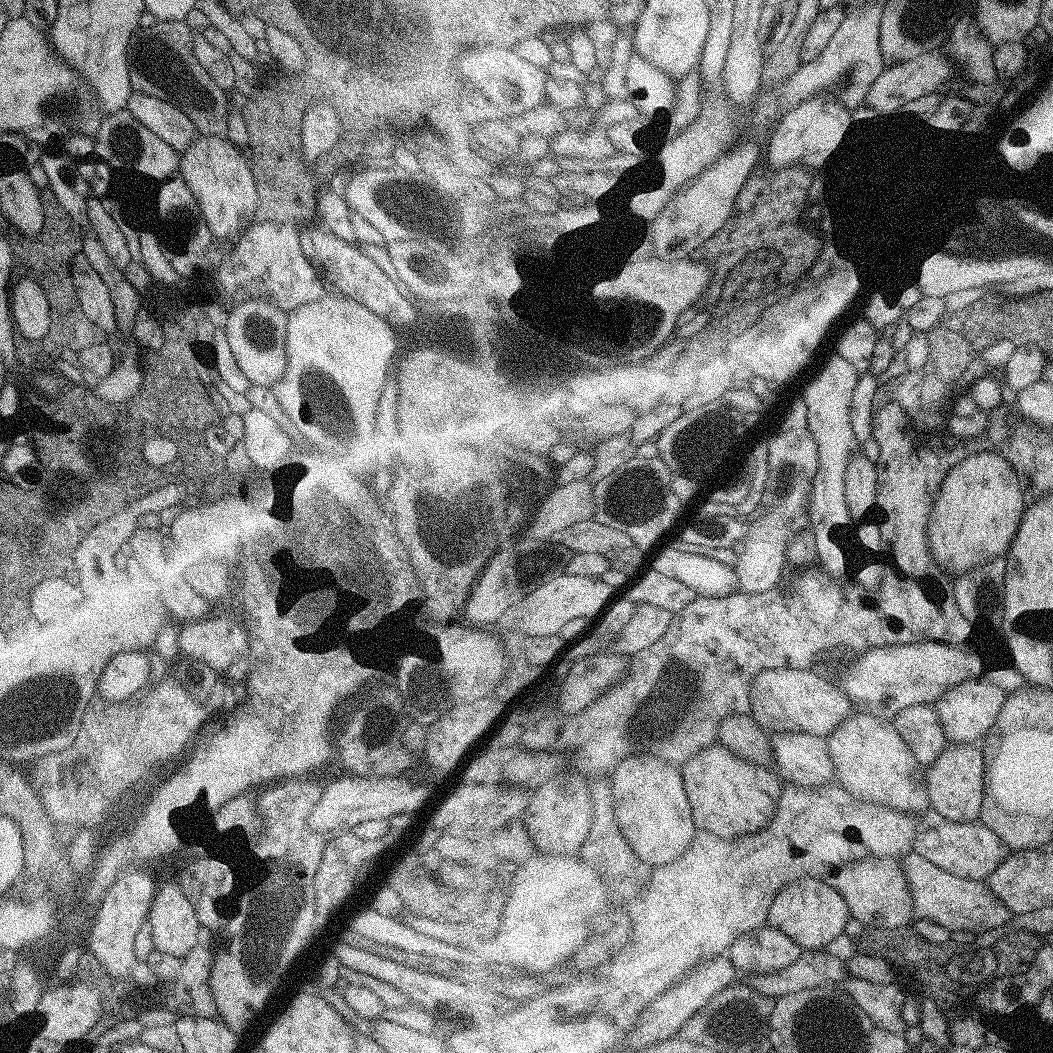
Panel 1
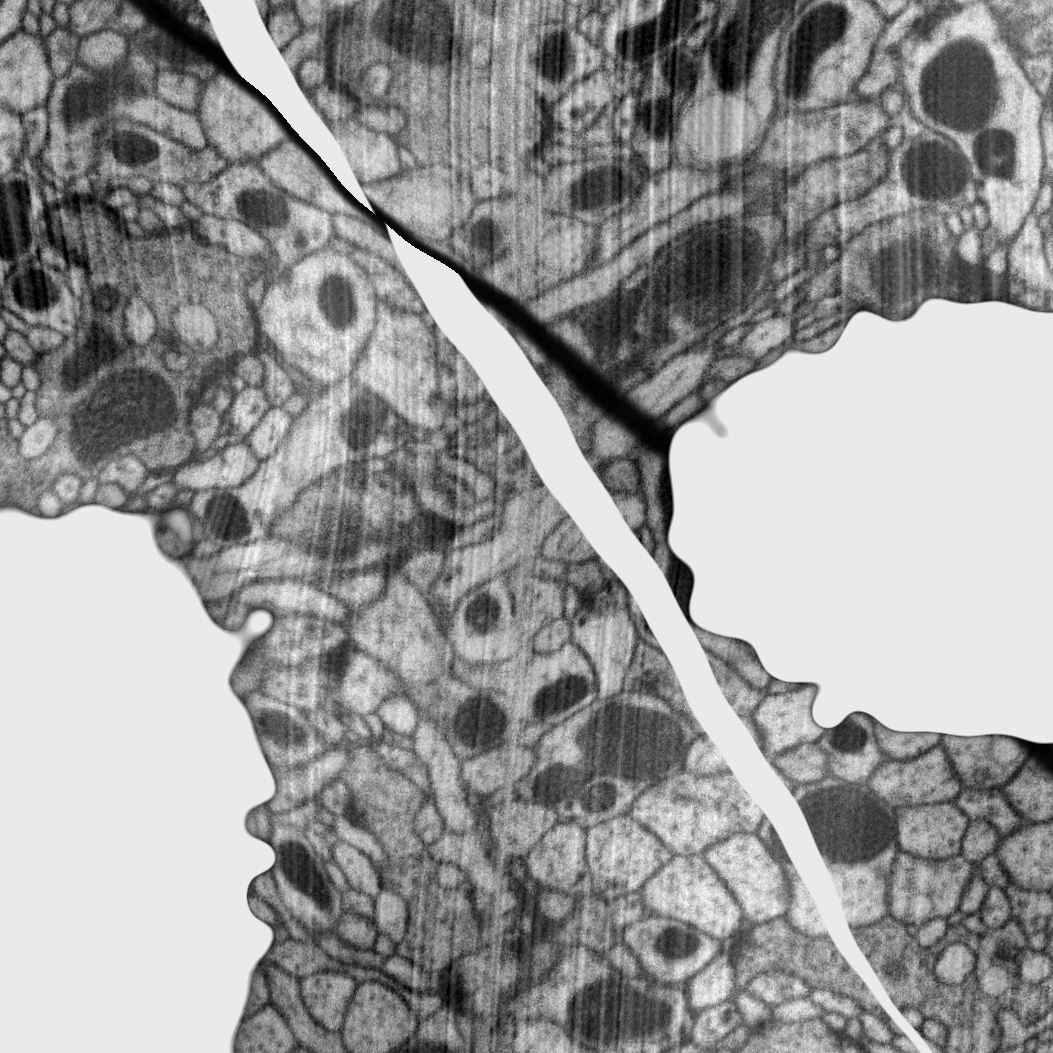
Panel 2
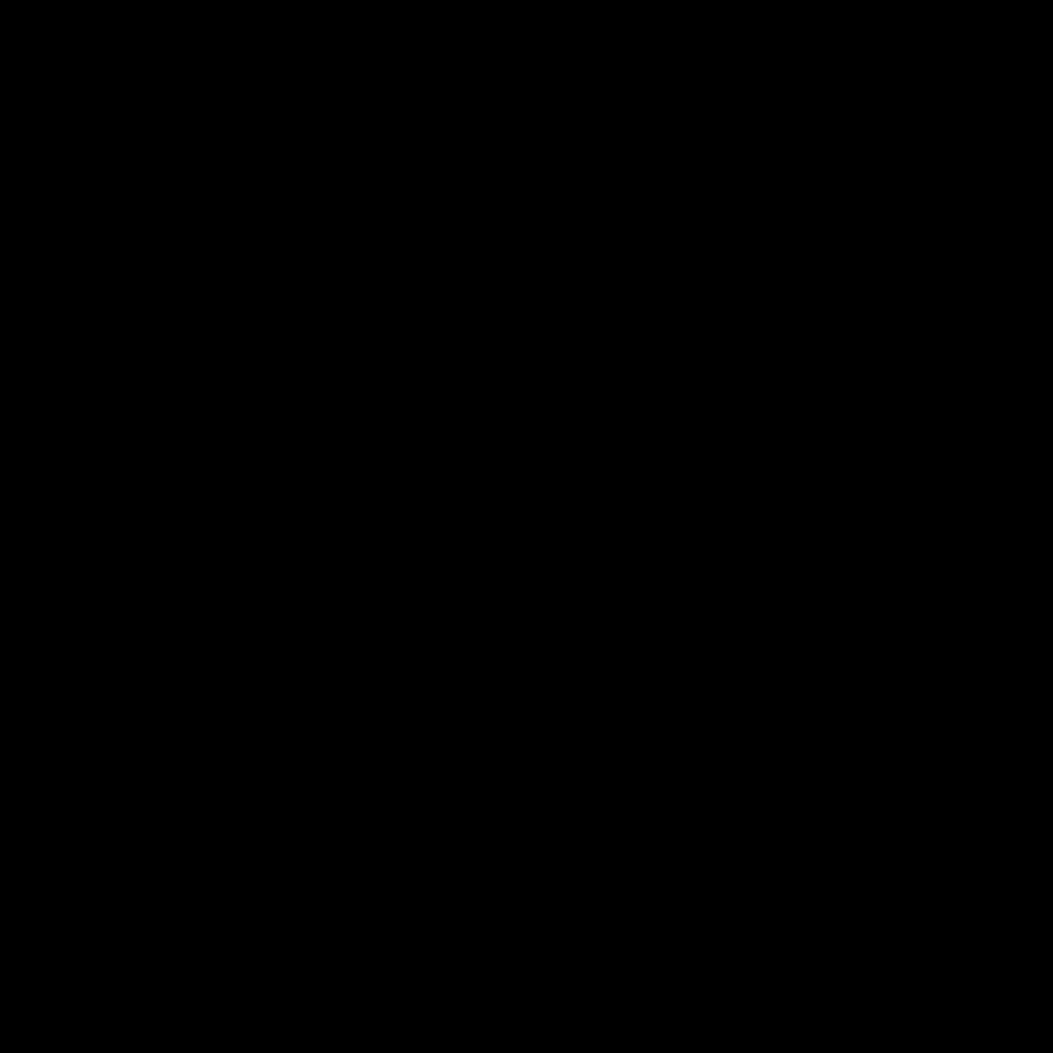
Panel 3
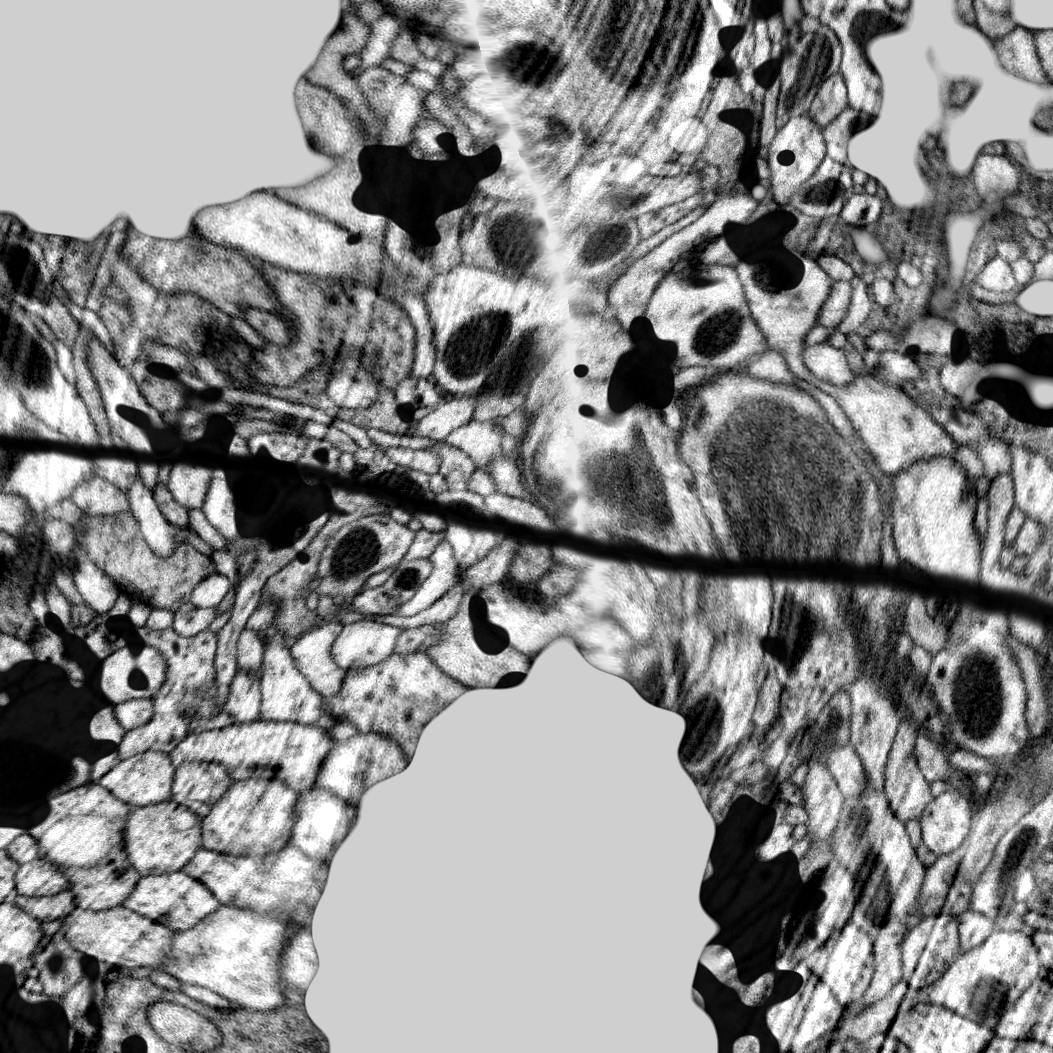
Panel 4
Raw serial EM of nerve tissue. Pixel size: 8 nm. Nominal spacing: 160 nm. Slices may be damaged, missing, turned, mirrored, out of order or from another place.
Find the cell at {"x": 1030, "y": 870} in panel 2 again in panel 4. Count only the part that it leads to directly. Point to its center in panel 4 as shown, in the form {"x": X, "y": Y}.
{"x": 4, "y": 940}

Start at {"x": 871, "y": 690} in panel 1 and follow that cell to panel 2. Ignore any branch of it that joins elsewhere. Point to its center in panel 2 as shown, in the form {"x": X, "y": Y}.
{"x": 799, "y": 717}

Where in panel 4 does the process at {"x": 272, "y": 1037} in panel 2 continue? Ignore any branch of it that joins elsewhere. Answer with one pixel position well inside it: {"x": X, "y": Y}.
{"x": 936, "y": 1036}

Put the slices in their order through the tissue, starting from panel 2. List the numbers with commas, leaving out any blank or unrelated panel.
2, 4, 1

